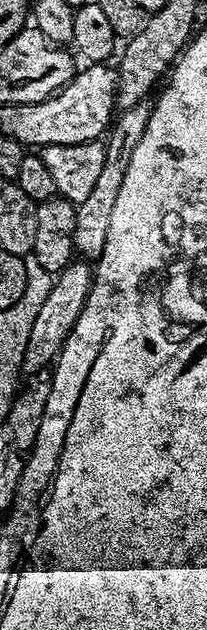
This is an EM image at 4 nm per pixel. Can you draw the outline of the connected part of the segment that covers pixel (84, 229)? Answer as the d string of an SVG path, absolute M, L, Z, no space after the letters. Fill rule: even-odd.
M140 102L125 110L120 116L111 124L107 132L104 143L106 161L102 161L98 182L94 185L92 192L87 195L86 201L76 204L74 252L84 261L100 259L106 249L106 232L110 229L110 216L114 213L114 201L118 201L118 189L122 189L126 169L130 169L130 157L134 157L134 149L138 141L142 141L142 133L146 133L146 125L152 116L152 103ZM120 116L122 116L121 119Z

